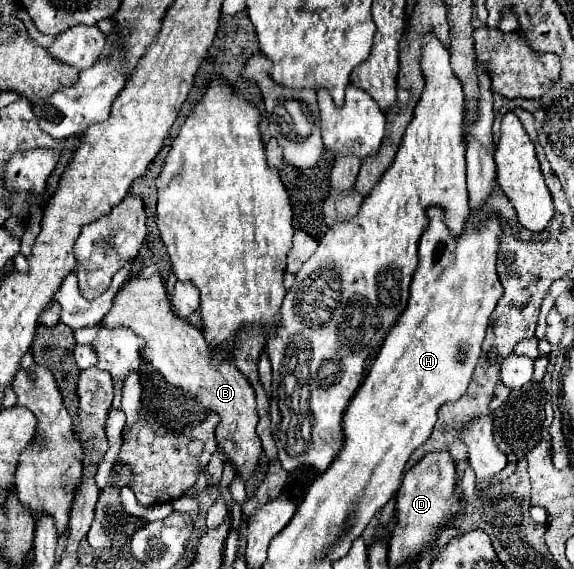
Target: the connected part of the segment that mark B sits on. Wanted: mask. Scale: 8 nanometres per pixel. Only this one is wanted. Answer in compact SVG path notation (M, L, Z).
M153 274L151 278L131 278L125 282L117 292L111 310L105 314L103 326L125 326L137 336L145 338L147 344L143 354L147 362L163 374L167 384L195 396L207 412L213 412L221 418L215 430L217 450L225 456L225 462L231 462L235 472L247 482L261 458L261 440L255 432L259 416L255 410L253 386L231 362L225 360L217 366L211 364L211 350L205 344L203 332L171 310L161 276Z

